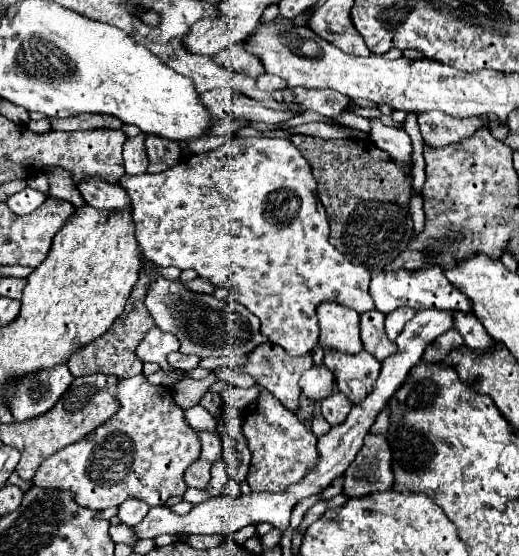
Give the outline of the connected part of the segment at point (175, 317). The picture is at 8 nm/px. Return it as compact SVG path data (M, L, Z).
M149 266L147 276L151 284L145 296L145 308L149 310L155 326L163 332L171 332L181 342L181 354L195 354L199 358L233 358L249 354L253 348L269 342L261 334L261 322L245 306L217 300L213 294L197 294L183 286L181 280L167 280L159 274L157 266Z

